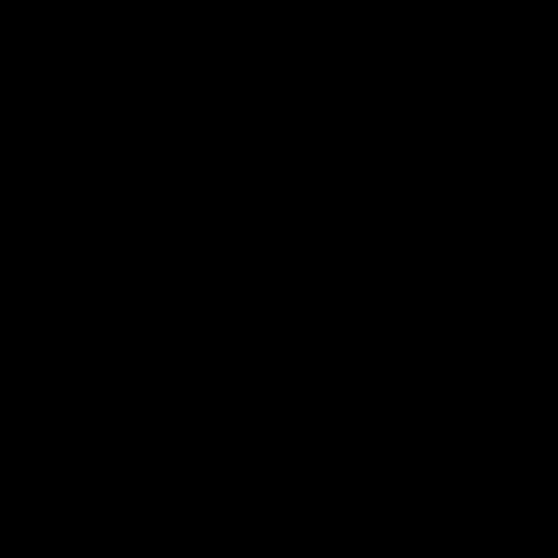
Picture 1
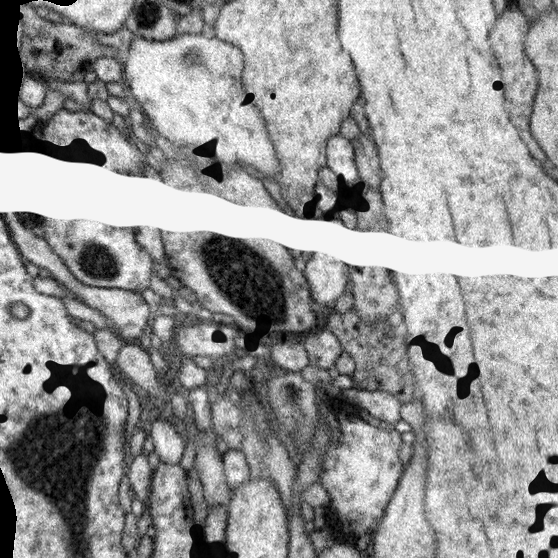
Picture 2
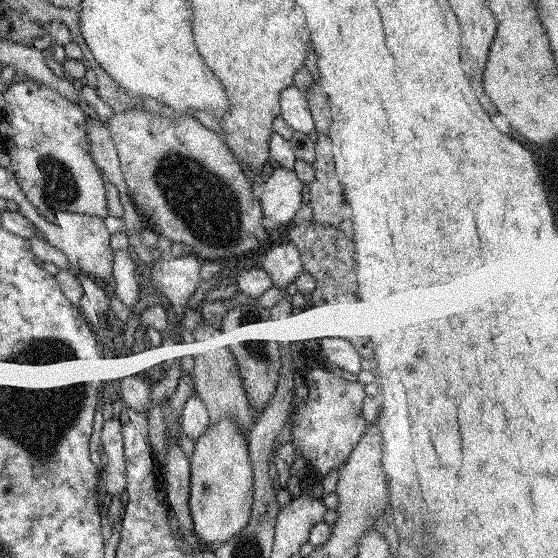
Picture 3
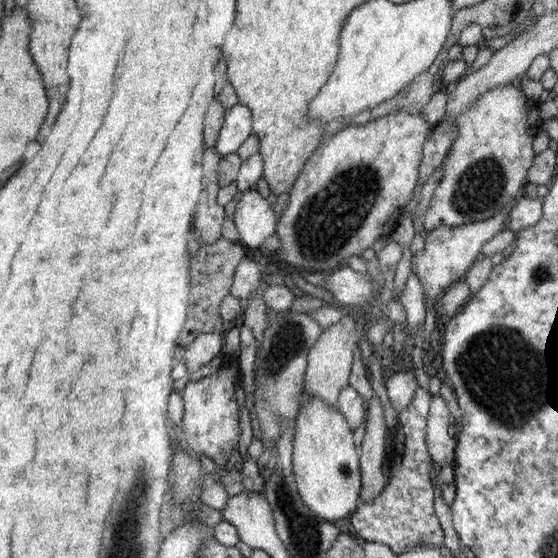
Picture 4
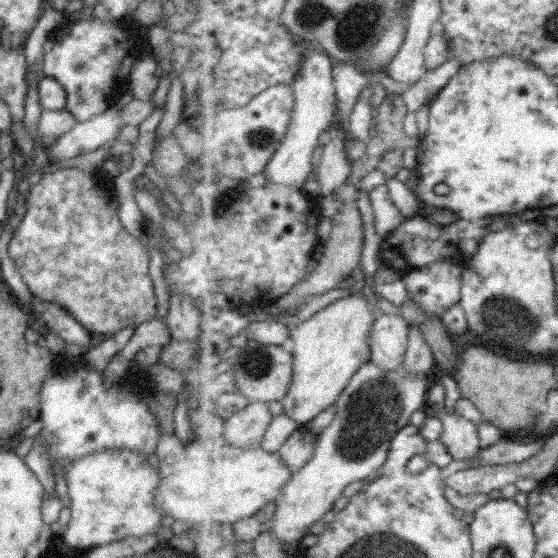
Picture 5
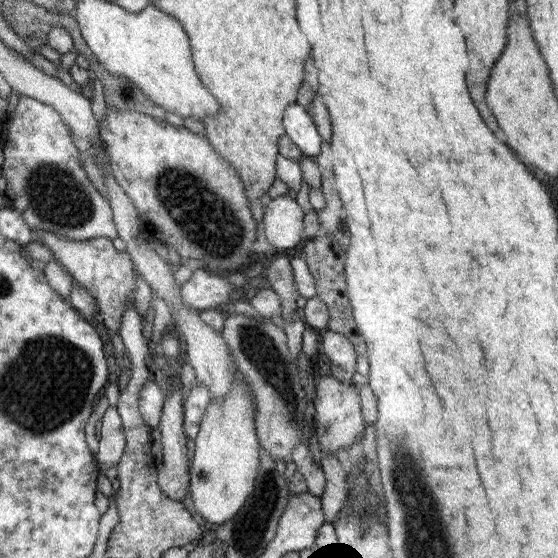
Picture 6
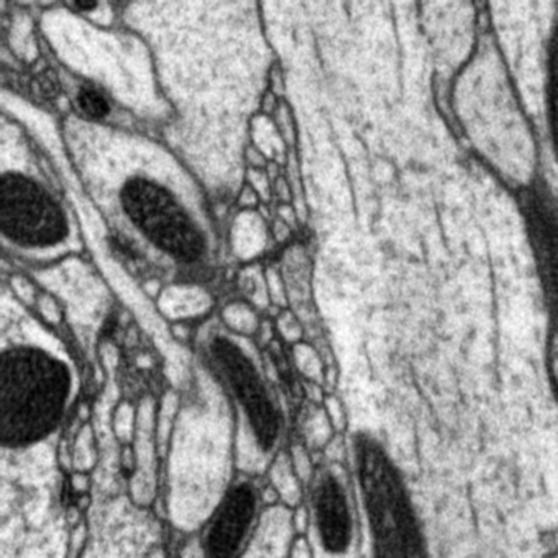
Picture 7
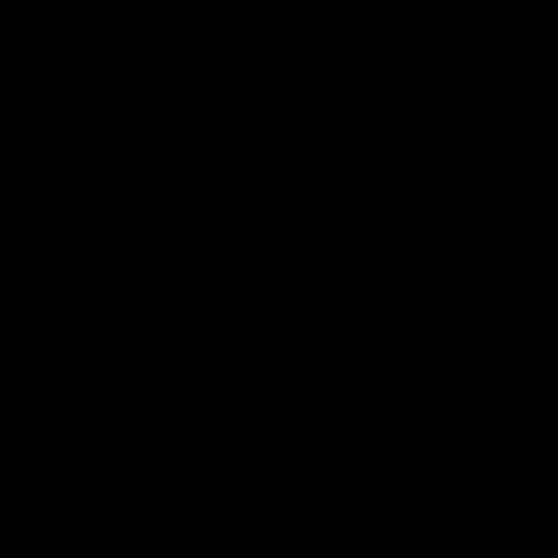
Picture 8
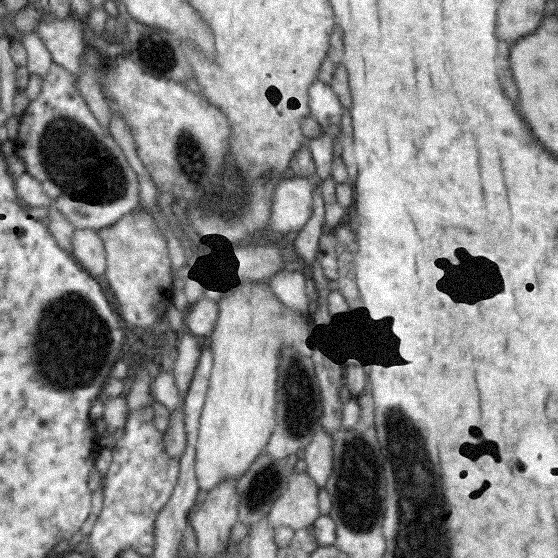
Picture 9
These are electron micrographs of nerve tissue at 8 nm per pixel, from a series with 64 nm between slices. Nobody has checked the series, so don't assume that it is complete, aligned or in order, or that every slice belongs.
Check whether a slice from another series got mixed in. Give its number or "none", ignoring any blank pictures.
5

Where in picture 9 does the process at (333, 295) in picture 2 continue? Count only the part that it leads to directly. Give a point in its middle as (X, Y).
(292, 206)

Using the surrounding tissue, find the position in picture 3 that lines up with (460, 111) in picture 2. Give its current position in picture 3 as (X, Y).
(415, 67)

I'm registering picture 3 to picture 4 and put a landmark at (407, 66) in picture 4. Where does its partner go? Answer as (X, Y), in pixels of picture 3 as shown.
(122, 59)

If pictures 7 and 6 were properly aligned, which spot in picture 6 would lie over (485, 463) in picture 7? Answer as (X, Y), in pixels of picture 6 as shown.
(513, 455)

